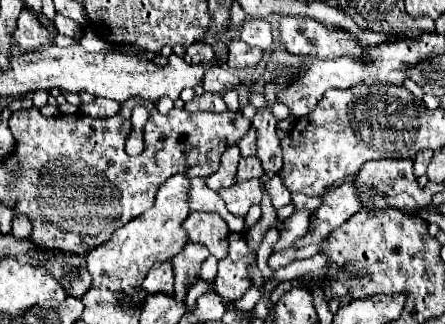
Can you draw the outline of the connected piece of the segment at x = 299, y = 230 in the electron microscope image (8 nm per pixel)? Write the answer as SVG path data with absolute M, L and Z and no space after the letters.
M294 211L288 219L284 219L284 229L280 231L280 239L274 245L274 251L282 251L282 249L292 247L296 239L304 237L308 225L310 225L310 213L308 211Z

